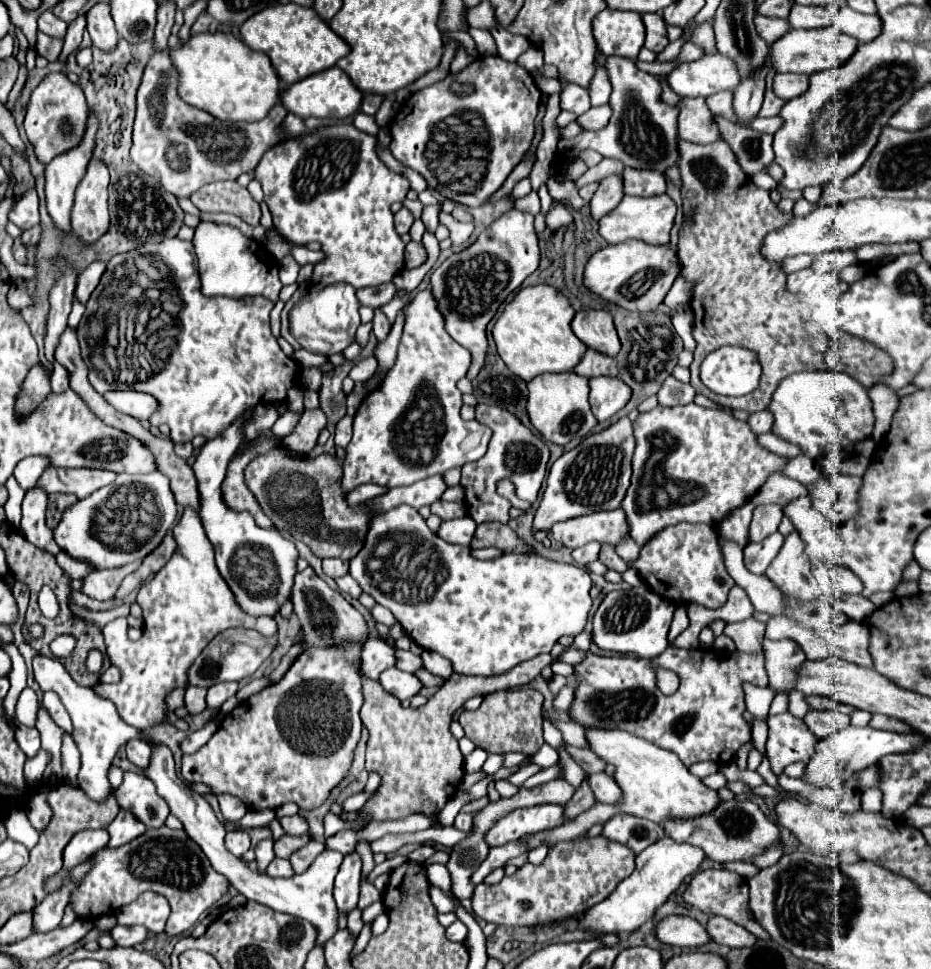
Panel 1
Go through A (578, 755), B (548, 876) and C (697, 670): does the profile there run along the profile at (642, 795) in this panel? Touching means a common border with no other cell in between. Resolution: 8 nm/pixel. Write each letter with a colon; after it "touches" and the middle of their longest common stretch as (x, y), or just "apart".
A: touches (597, 755)
B: touches (563, 841)
C: touches (643, 738)

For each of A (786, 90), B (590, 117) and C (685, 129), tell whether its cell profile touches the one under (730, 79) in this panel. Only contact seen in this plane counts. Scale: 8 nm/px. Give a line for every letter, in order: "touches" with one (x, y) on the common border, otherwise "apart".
A: apart
B: apart
C: touches (692, 97)

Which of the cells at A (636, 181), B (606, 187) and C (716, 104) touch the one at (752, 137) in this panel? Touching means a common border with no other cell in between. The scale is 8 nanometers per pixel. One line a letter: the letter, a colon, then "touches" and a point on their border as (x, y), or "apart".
A: apart
B: apart
C: touches (726, 119)

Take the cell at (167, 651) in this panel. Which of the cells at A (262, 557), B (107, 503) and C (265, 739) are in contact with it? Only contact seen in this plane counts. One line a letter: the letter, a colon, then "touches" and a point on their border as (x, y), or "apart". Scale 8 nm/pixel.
A: touches (222, 576)
B: touches (174, 524)
C: apart

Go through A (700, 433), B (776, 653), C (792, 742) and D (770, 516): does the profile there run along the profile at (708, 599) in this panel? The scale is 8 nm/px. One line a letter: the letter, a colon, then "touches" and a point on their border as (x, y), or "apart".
A: touches (676, 524)
B: apart
C: apart
D: apart

